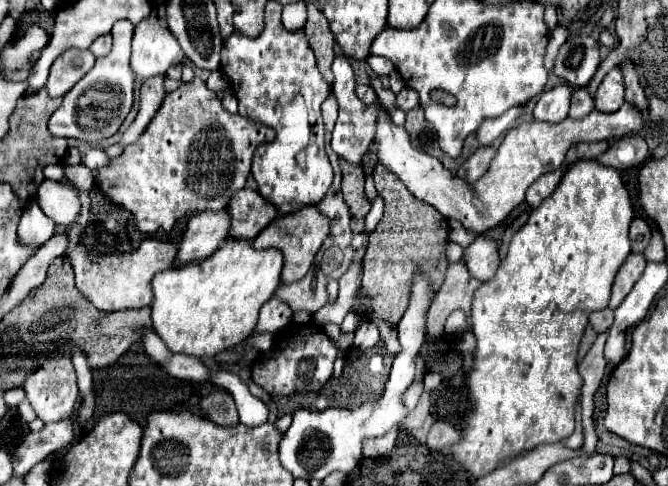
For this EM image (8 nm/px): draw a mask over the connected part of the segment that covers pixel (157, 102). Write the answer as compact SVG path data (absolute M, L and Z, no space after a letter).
M163 75L151 77L143 81L141 87L141 107L137 113L137 119L131 123L131 127L125 131L125 135L121 137L121 143L133 143L135 139L139 139L139 135L147 129L147 125L151 123L151 119L155 117L155 113L159 111L167 91L163 87Z

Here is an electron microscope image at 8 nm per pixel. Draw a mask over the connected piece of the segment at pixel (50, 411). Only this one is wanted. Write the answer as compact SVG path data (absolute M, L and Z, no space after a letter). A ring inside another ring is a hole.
M57 357L57 359L49 359L43 365L39 365L35 371L31 371L23 383L23 391L27 401L31 403L31 407L35 409L37 417L45 423L55 423L55 421L63 421L67 417L71 417L73 405L77 401L77 377L75 377L75 369L69 357Z

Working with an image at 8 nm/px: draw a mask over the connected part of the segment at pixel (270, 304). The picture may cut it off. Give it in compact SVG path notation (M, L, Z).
M273 297L271 301L267 301L261 307L261 315L255 327L255 333L265 333L265 331L281 331L283 327L287 327L291 323L293 311L291 307L281 301L279 297Z

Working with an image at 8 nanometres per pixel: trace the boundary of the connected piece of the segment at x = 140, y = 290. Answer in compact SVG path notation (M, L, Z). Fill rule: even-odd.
M145 239L141 247L133 253L99 253L77 245L67 253L67 259L75 271L75 287L91 301L99 311L121 311L121 309L141 309L151 305L151 279L155 273L171 267L177 247L167 241Z

